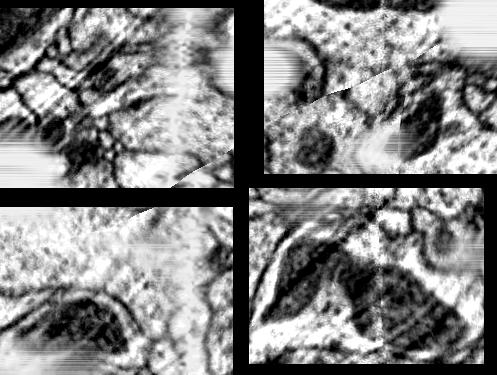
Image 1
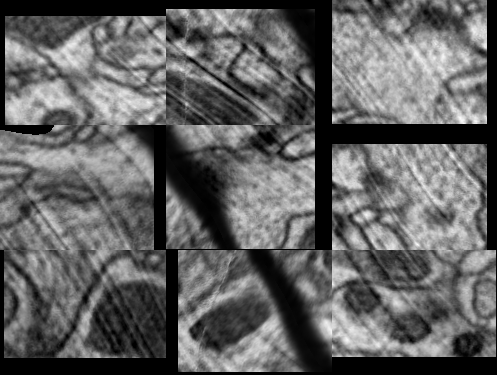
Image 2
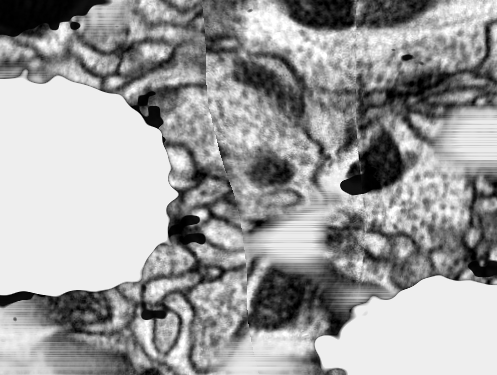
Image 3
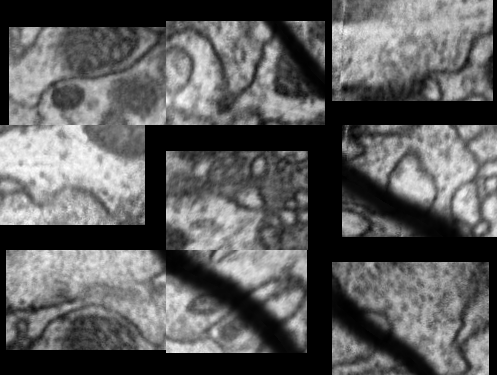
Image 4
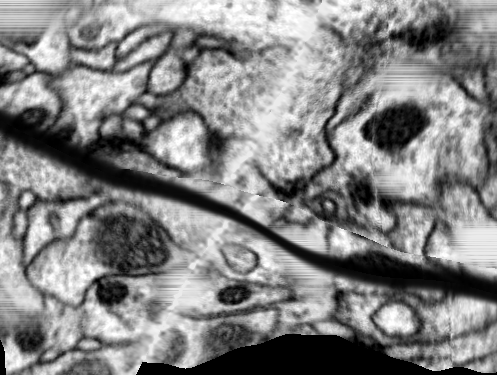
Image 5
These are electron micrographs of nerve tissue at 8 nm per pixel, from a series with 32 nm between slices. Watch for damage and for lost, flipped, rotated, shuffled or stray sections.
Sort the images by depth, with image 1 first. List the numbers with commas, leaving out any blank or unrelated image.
1, 3, 2, 5, 4

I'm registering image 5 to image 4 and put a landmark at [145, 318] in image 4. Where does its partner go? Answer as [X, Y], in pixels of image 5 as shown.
[176, 221]

